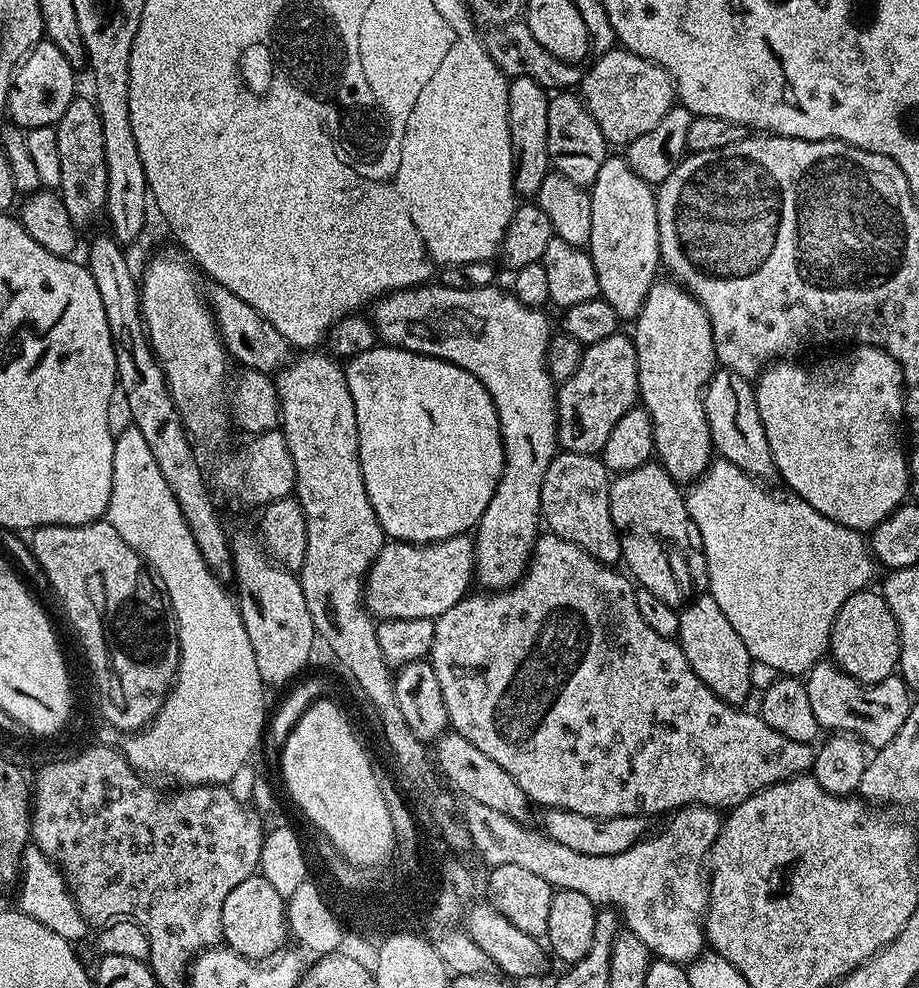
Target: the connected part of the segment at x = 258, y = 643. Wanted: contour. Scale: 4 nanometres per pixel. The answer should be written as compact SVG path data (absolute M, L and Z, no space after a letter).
M248 532L233 535L230 543L232 576L236 580L234 596L246 634L250 634L250 646L254 646L258 674L262 674L265 685L291 685L307 666L312 647L318 644L316 627L310 618L310 610L306 610L306 598L302 594L300 581L287 568L270 559L253 533L252 536Z

